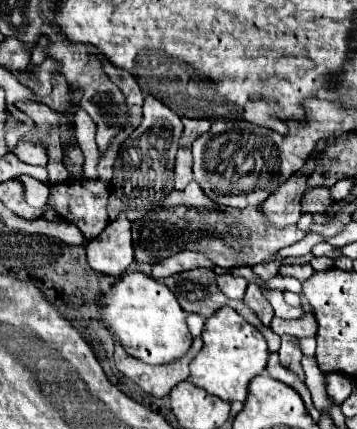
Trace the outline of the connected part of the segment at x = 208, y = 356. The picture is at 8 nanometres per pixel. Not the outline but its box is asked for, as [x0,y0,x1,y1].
[191,309,269,403]

